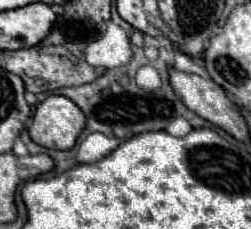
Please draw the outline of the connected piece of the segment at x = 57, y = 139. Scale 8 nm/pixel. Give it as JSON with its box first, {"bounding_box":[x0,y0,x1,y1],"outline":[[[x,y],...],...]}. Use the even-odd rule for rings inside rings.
{"bounding_box":[31,96,85,150],"outline":[[[65,96],[45,98],[31,118],[31,140],[43,148],[71,150],[85,126],[85,114]]]}

